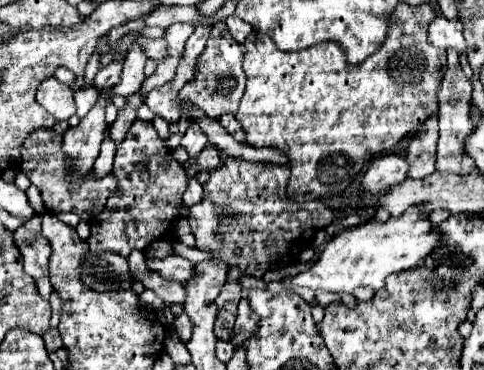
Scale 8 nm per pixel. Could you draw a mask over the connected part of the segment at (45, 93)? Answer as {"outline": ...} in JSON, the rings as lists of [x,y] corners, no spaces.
{"outline":[[[56,77],[44,79],[38,85],[36,101],[48,113],[52,113],[54,119],[58,119],[58,121],[70,119],[76,113],[76,107],[74,107],[74,91],[68,85],[60,83]]]}

